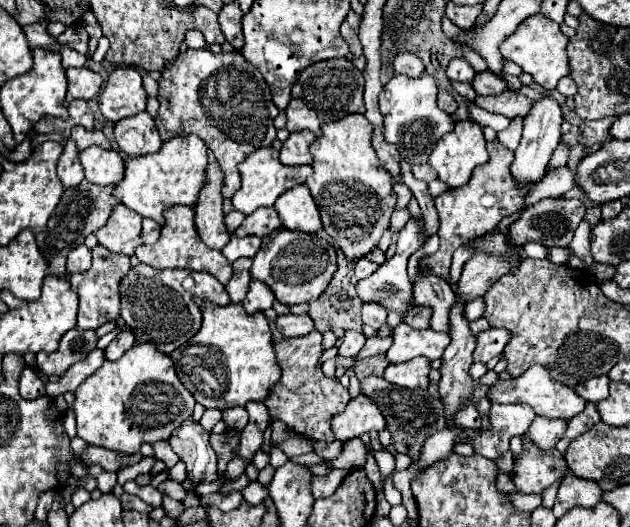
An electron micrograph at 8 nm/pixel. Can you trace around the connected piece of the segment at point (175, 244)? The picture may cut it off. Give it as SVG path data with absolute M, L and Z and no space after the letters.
M175 206L169 208L165 212L165 226L161 230L159 240L153 246L137 246L135 248L135 256L139 262L149 264L157 270L163 268L185 268L185 270L205 270L209 274L213 274L221 284L227 284L231 280L231 264L227 262L227 258L213 248L207 248L195 228L195 220L193 220L195 212L189 206Z

